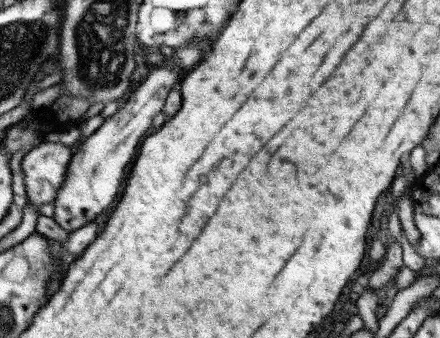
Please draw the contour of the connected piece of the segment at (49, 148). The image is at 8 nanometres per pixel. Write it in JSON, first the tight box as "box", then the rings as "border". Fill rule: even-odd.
{"box":[21,142,74,215],"border":[[[57,142],[42,143],[23,158],[21,168],[27,194],[30,202],[38,206],[40,215],[42,206],[58,198],[74,156],[70,146]]]}

